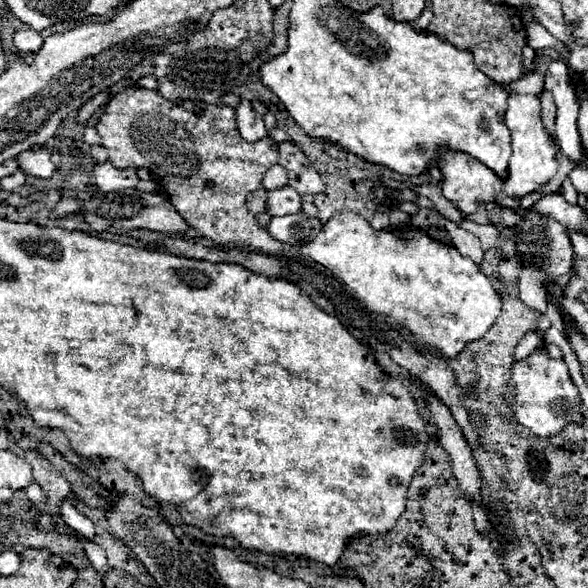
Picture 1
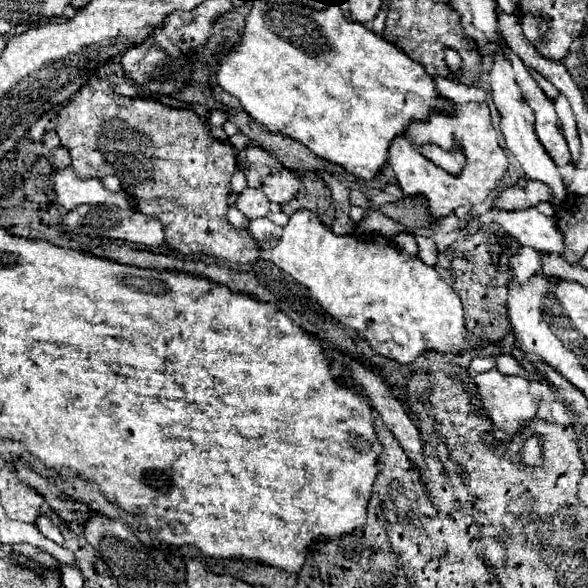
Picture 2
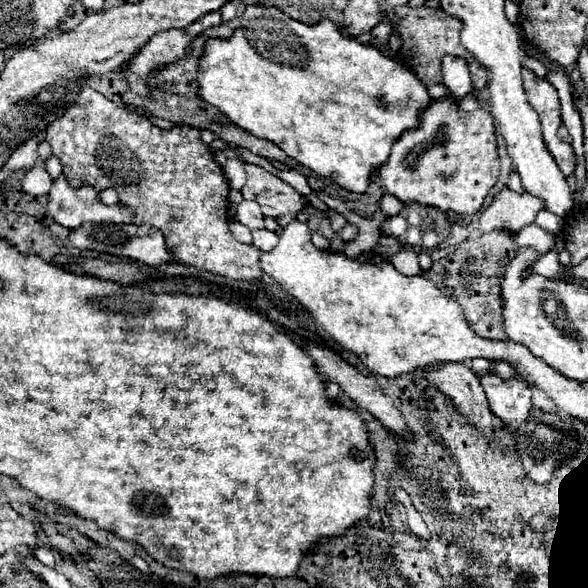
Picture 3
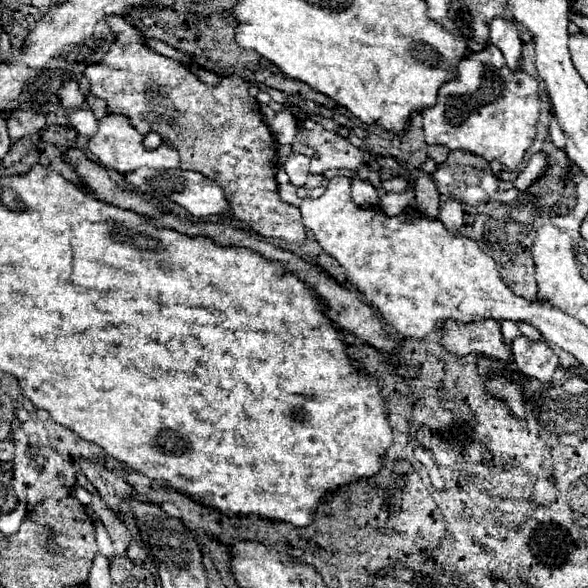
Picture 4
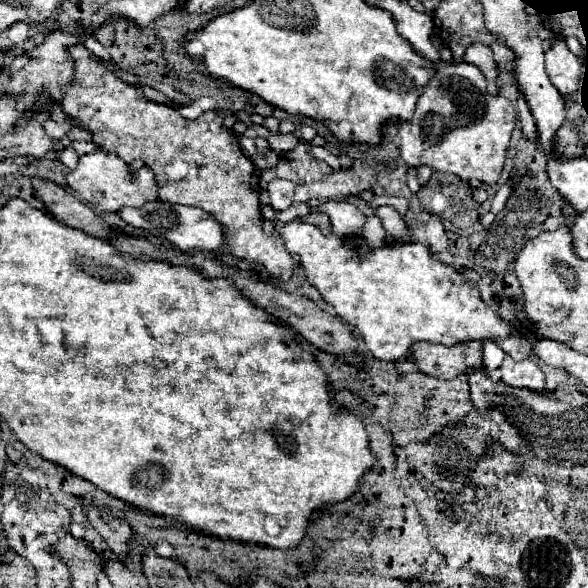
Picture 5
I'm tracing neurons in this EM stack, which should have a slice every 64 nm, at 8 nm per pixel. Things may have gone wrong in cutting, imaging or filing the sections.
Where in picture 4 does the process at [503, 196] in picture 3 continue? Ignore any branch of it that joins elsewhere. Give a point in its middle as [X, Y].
[537, 165]

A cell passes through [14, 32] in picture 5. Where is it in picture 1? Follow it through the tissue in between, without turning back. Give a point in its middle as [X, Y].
[29, 41]

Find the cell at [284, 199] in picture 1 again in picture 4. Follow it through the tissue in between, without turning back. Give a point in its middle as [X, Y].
[298, 167]

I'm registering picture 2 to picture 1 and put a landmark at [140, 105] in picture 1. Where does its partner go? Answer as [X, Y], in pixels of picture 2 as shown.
[103, 114]

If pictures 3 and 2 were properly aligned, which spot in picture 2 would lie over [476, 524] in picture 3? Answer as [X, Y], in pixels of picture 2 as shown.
[468, 514]

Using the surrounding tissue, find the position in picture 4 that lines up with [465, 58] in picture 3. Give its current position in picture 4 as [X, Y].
[514, 21]

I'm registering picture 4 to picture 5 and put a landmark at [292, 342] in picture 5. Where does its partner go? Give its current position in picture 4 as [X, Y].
[305, 313]

